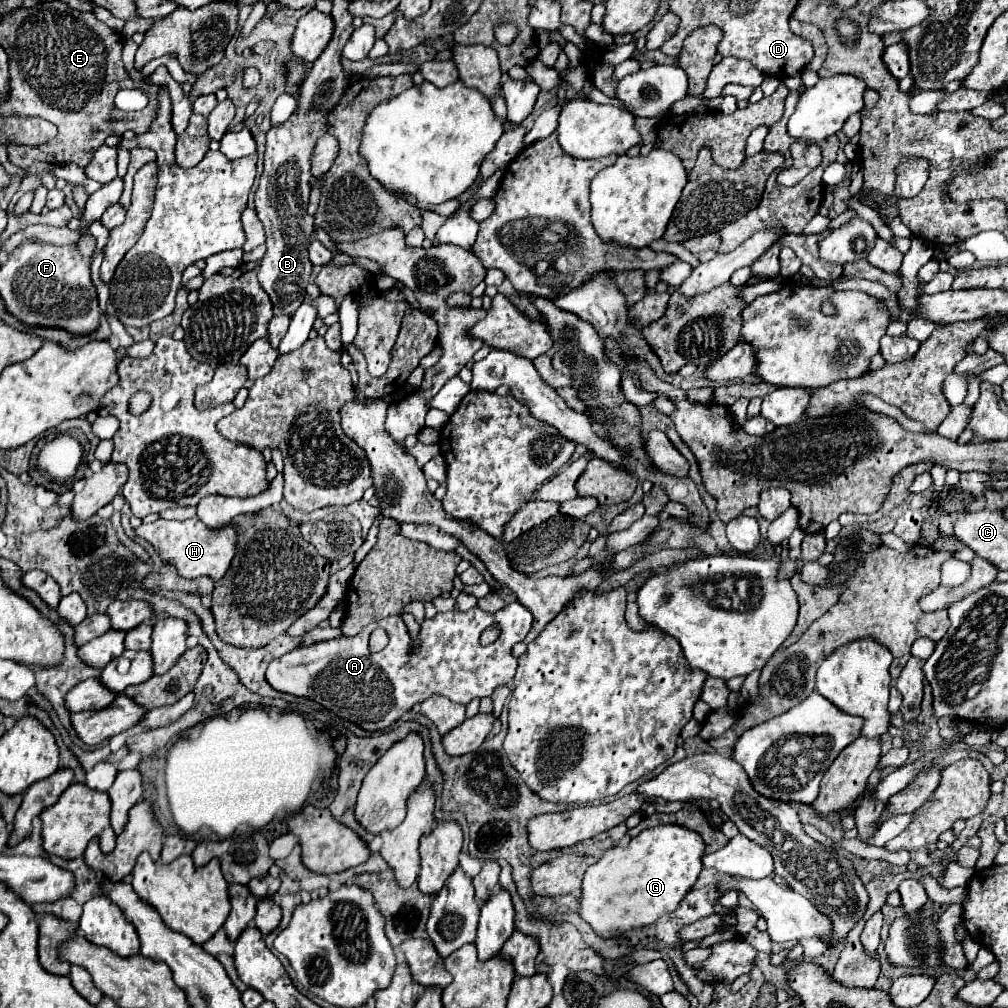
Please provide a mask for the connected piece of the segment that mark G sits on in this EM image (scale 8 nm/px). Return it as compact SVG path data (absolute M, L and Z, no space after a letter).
M660 825L654 829L642 831L638 837L632 837L626 847L610 847L604 851L602 859L586 869L582 881L582 907L580 915L590 923L590 927L602 937L614 937L628 929L656 923L664 913L674 911L682 899L688 895L702 871L702 855L706 843L700 833L688 831L684 825Z

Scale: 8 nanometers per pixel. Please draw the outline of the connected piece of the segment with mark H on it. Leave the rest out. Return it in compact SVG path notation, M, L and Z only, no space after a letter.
M198 517L186 519L186 521L170 521L170 519L158 519L154 523L142 523L136 529L138 537L144 537L146 541L150 541L160 557L168 563L174 563L178 573L182 577L200 577L200 575L208 575L214 581L222 579L226 569L230 567L230 561L234 559L234 541L238 541L238 533L234 533L234 529L230 529L230 525L222 527L220 531L214 531L210 527L206 527Z

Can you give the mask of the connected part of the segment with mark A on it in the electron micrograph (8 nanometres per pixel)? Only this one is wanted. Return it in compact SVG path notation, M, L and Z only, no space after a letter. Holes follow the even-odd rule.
M518 601L502 607L498 613L490 615L478 607L472 607L470 611L464 613L436 613L436 617L432 619L424 619L420 625L420 633L418 633L418 643L412 641L402 617L384 617L378 621L372 621L370 625L366 625L358 635L354 637L336 637L330 641L320 641L314 645L304 645L298 647L286 655L282 655L280 659L274 659L268 665L266 671L266 679L268 683L276 689L276 691L284 691L284 693L292 693L292 695L300 695L300 697L310 697L316 703L320 703L322 707L334 711L336 715L368 729L368 731L376 731L376 729L386 729L388 725L392 725L396 719L402 717L404 711L408 711L410 707L414 707L416 703L422 703L424 699L428 699L434 693L440 693L456 703L468 705L474 697L486 697L492 695L494 687L498 685L508 685L516 673L516 657L512 657L510 649L514 643L524 641L524 637L528 635L532 627L532 613ZM492 623L498 623L502 629L502 635L498 637L498 641L494 641L492 645L482 647L480 645L480 633L490 627ZM382 627L388 633L388 645L380 651L380 653L372 653L368 639L370 633Z

